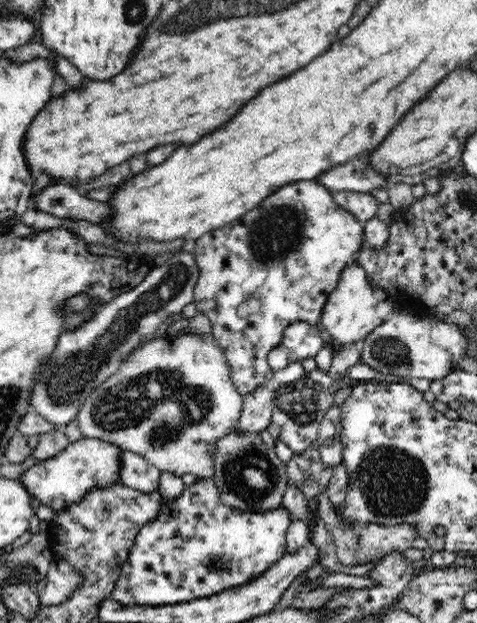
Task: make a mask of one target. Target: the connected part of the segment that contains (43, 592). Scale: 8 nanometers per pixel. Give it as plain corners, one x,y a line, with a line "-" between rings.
56,559
55,564
49,566
47,573
45,573
43,581
36,585
40,603
43,606
57,606
63,601
67,601
71,597
72,591
82,582
82,575
71,567
65,560

